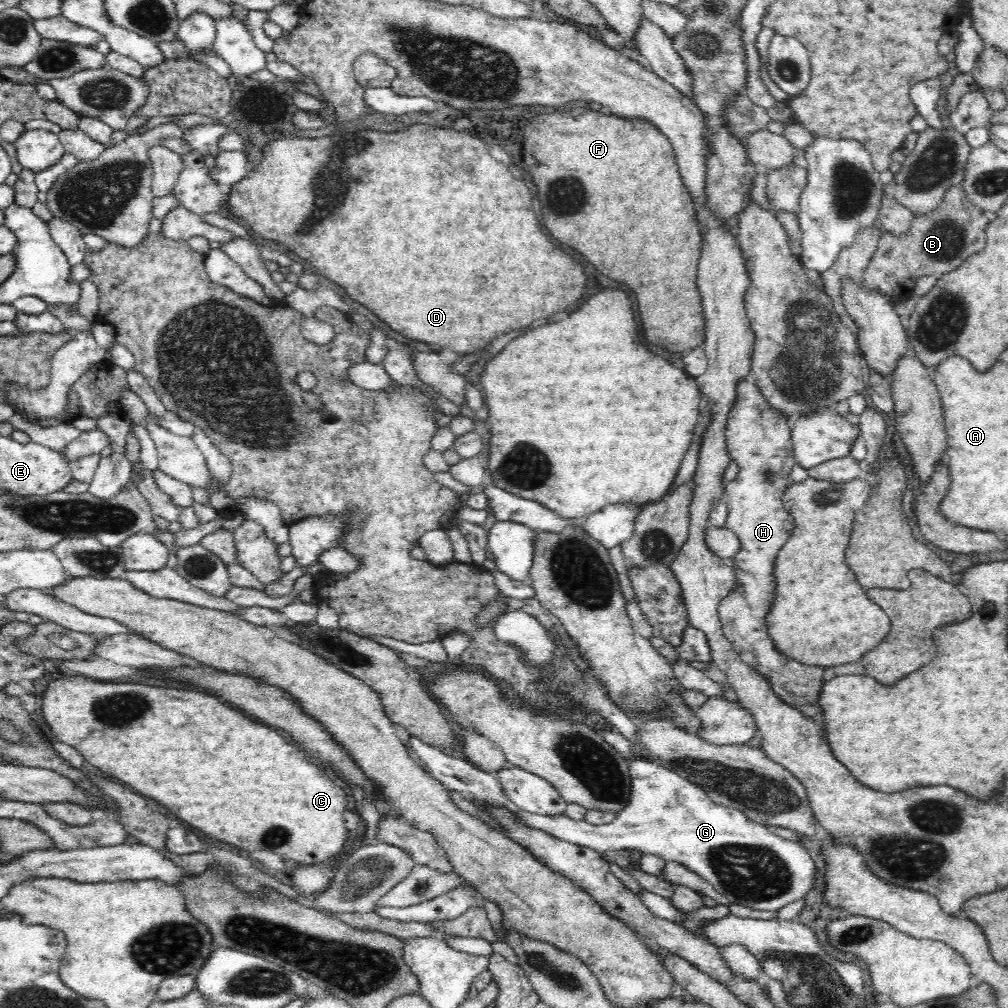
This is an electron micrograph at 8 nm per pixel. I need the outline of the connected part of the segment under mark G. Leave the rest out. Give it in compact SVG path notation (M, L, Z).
M638 756L628 762L632 792L628 804L616 815L616 820L608 824L594 825L584 819L574 820L564 813L554 816L529 813L518 808L518 805L511 806L511 812L524 826L543 830L562 841L586 846L599 853L608 850L640 850L643 854L654 854L665 861L677 862L699 874L726 896L730 904L750 906L754 910L778 910L795 900L804 899L805 894L812 889L816 880L816 866L802 844L785 840L768 831L766 825L748 818L740 809L716 804L699 786L672 770Z

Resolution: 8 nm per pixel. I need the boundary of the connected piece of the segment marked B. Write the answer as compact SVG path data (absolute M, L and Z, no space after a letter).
M961 184L951 186L944 195L942 202L934 210L926 214L915 215L914 223L906 235L896 237L888 232L882 234L878 249L866 266L866 270L864 270L862 284L864 284L864 287L868 287L868 290L878 291L878 293L889 298L892 305L893 300L906 300L913 292L913 283L921 276L936 275L940 279L941 275L956 270L964 260L968 259L970 254L980 252L986 246L987 235L985 231L989 222L984 211L974 206L967 199L967 194Z

